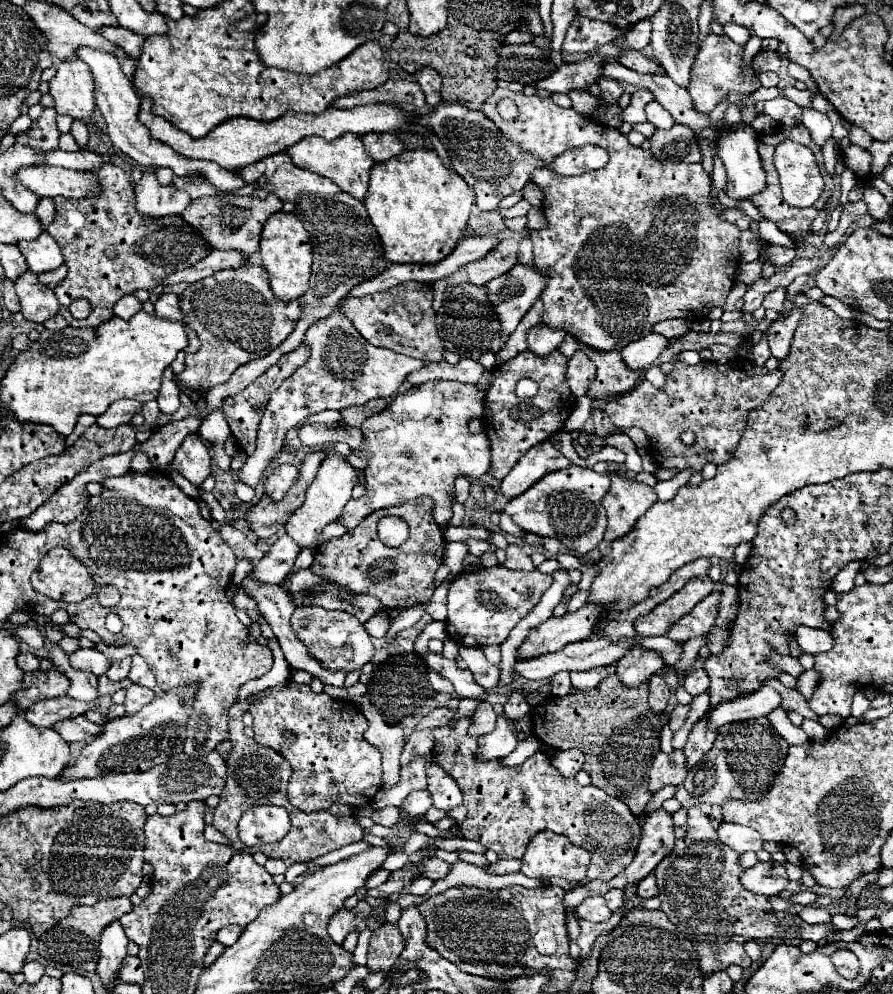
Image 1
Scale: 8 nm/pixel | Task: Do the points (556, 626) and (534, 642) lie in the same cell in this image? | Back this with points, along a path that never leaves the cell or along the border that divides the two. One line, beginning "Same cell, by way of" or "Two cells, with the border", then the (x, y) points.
Same cell, by way of (547, 633)

